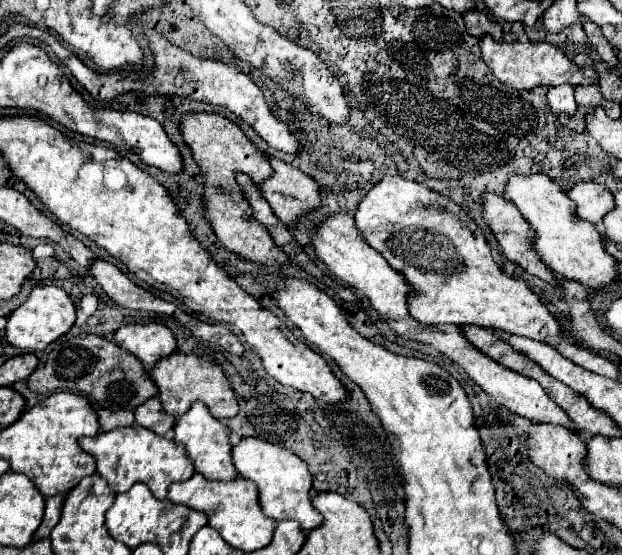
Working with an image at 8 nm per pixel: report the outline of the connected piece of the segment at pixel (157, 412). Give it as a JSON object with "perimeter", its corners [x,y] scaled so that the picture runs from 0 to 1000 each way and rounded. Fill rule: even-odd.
{"perimeter":[[[244,715],[238,719],[235,726],[228,726],[219,741],[219,766],[225,769],[235,769],[241,777],[248,777],[251,784],[267,784],[270,777],[277,777],[277,769],[283,766],[283,751],[270,748],[260,730],[257,730],[257,719],[254,715]]]}

